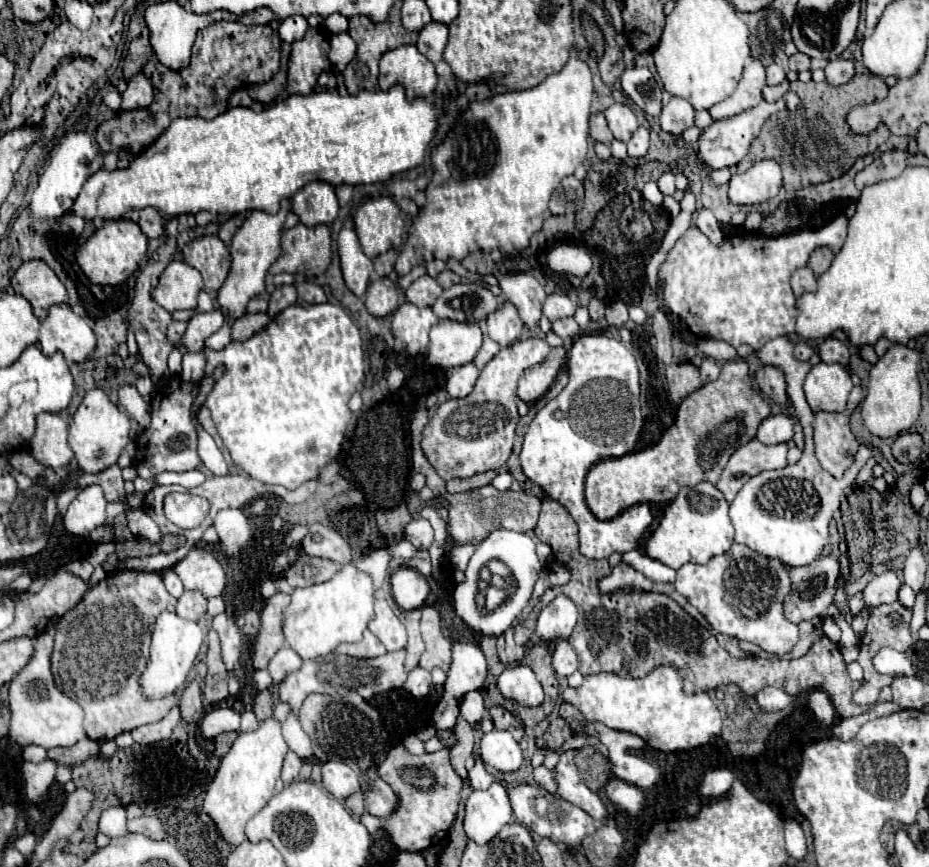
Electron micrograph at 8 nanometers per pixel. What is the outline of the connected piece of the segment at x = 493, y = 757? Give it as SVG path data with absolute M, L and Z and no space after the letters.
M491 730L481 738L481 760L501 772L519 770L523 756L511 732Z

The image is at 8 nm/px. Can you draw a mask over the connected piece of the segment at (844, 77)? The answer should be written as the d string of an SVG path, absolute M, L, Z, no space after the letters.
M847 60L847 62L829 62L827 68L825 68L825 74L827 74L827 82L833 84L833 86L841 86L845 82L849 82L855 74L855 66L853 66L853 60Z

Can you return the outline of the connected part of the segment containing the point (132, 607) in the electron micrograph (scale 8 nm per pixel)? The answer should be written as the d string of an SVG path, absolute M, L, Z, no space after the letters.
M115 572L101 580L97 586L89 588L83 600L59 618L55 648L51 656L53 676L63 690L65 696L79 702L85 712L85 732L95 742L113 740L117 734L125 730L133 730L143 724L159 722L167 716L167 712L177 704L177 696L163 696L157 700L147 700L143 696L143 688L139 688L139 676L143 668L147 668L149 660L149 644L155 620L161 612L175 610L175 598L165 590L163 578L157 572Z

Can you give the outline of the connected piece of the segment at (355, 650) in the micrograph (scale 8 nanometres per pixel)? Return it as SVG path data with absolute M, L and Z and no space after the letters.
M367 630L363 634L363 640L361 642L355 642L355 644L341 644L337 650L337 654L347 654L347 656L353 656L353 658L375 658L375 656L381 656L385 654L385 646Z

